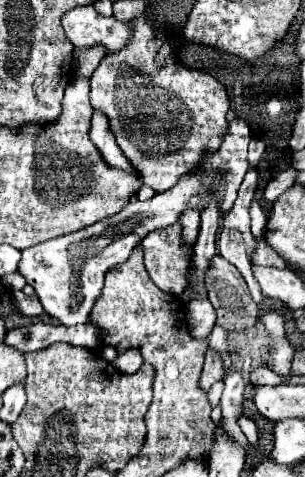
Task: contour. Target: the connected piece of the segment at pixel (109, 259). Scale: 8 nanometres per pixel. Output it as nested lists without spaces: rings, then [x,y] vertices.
[[[230,120],[228,130],[222,138],[222,144],[216,152],[208,152],[202,156],[202,162],[192,172],[184,174],[176,186],[166,192],[154,194],[154,198],[140,202],[130,200],[118,214],[98,220],[92,226],[82,230],[46,240],[42,244],[30,246],[22,250],[22,260],[18,264],[18,272],[26,278],[26,282],[34,288],[40,304],[44,306],[46,314],[60,320],[64,326],[84,324],[92,312],[94,302],[102,294],[104,274],[110,266],[122,264],[134,250],[134,246],[152,230],[176,224],[182,212],[188,206],[202,206],[202,210],[212,202],[220,202],[220,212],[228,214],[234,200],[238,186],[248,170],[246,148],[250,142],[250,128],[244,120]]]

